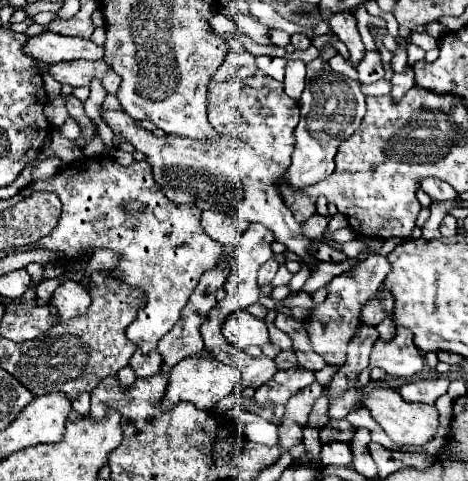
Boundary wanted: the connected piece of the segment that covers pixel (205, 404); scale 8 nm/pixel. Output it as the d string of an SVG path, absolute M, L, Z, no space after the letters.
M185 357L169 373L169 385L163 399L163 407L167 409L179 401L191 401L199 409L211 409L215 403L219 403L219 399L227 397L239 385L239 381L239 371L231 365L225 365L211 357Z

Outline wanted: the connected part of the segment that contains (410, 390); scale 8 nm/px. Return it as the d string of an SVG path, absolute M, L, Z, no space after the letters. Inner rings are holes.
M439 377L439 379L419 379L419 381L411 381L399 387L399 393L403 395L403 399L407 403L427 403L433 405L437 397L445 395L449 387L447 377Z

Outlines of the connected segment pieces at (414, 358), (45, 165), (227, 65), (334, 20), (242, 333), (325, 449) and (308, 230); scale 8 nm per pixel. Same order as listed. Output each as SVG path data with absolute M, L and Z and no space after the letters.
M397 337L393 341L375 341L371 351L369 369L381 367L389 377L413 377L423 369L423 353L413 345L397 345Z
M47 159L47 161L43 161L43 163L37 165L37 169L35 169L35 173L33 173L33 179L53 177L53 175L59 171L59 167L63 167L63 163L61 163L59 159Z
M229 51L221 67L213 73L211 81L227 81L231 79L249 79L251 73L255 73L255 57L249 51Z
M343 11L339 15L333 15L329 19L329 25L333 29L333 33L347 45L351 57L349 57L349 65L357 67L361 63L361 59L365 57L365 47L361 41L361 35L357 31L357 23L355 17L349 11Z
M247 309L231 313L229 319L223 323L221 333L229 343L237 345L239 349L245 349L249 345L263 347L265 343L269 343L269 331L265 321L253 317Z
M331 441L321 447L321 461L323 465L349 465L351 463L351 451L347 443Z
M313 215L309 221L303 223L303 233L311 239L319 239L327 227L327 219L321 215Z

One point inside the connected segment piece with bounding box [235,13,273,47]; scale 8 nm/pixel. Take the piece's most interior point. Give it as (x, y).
(257, 31)

